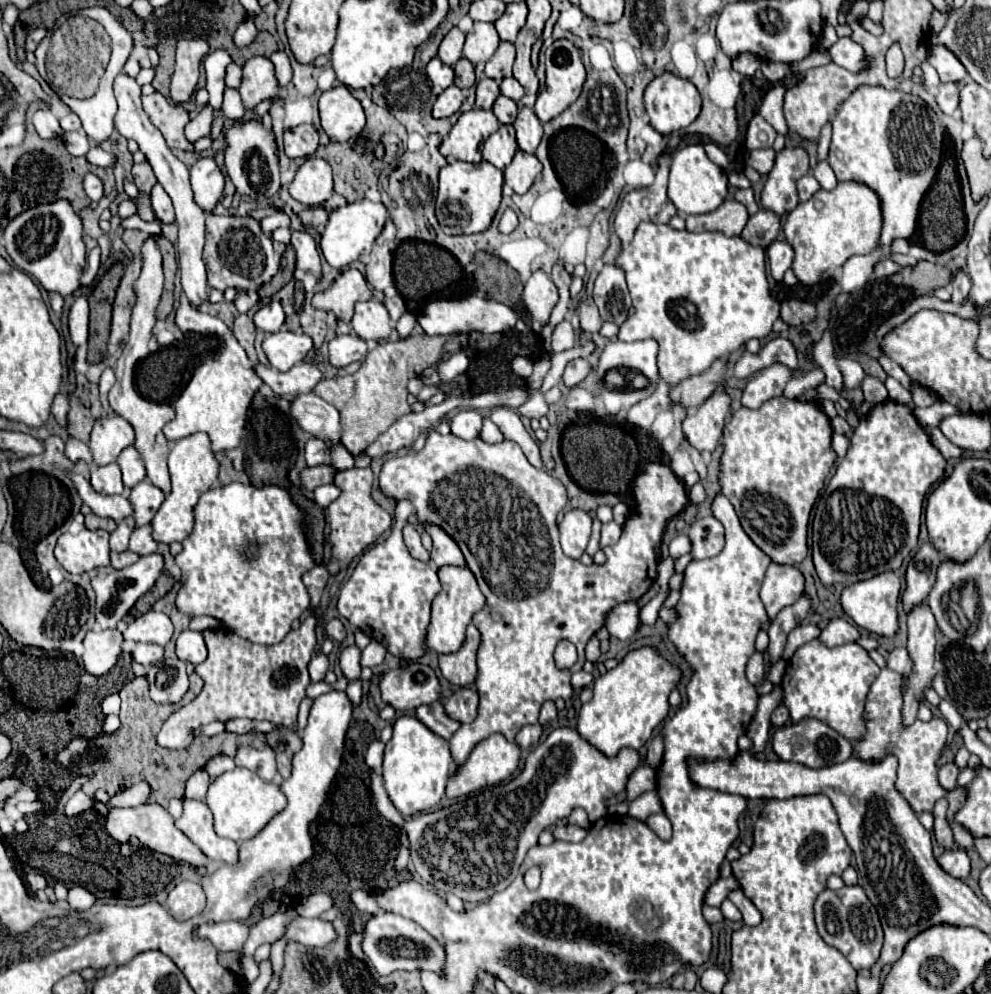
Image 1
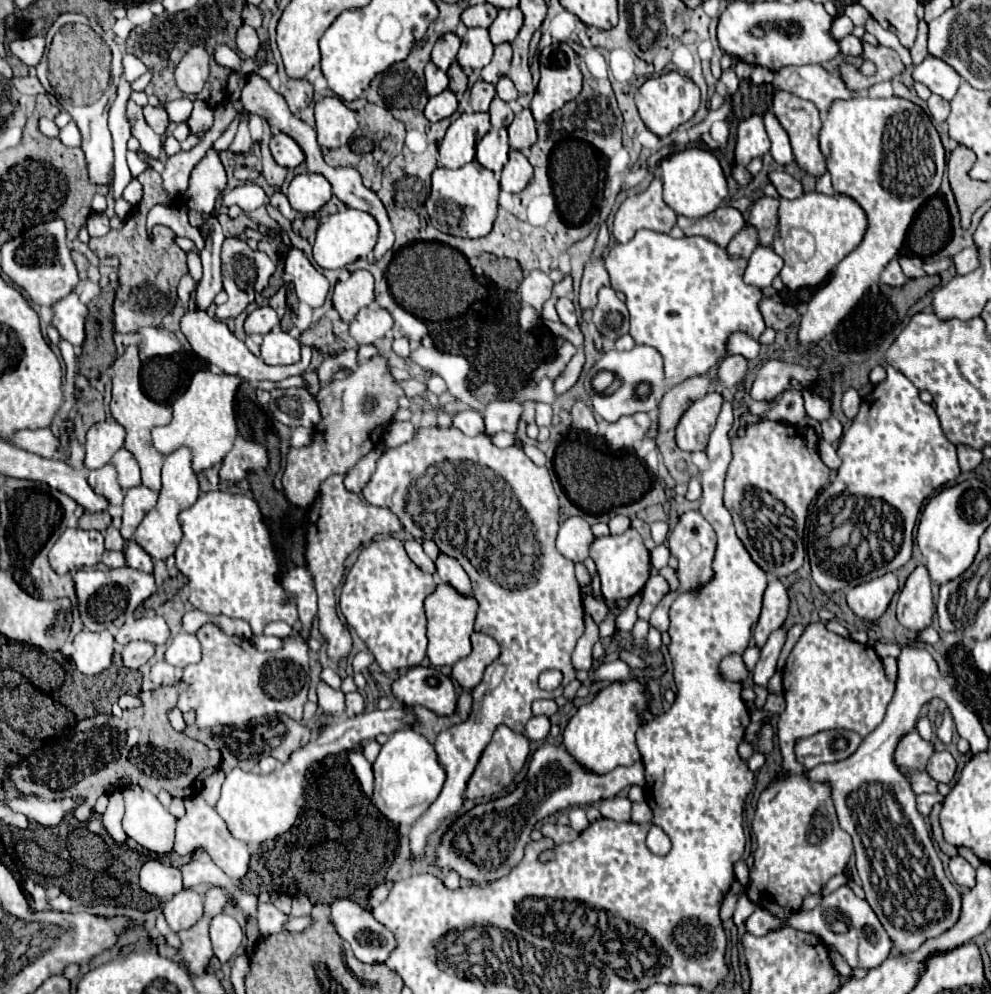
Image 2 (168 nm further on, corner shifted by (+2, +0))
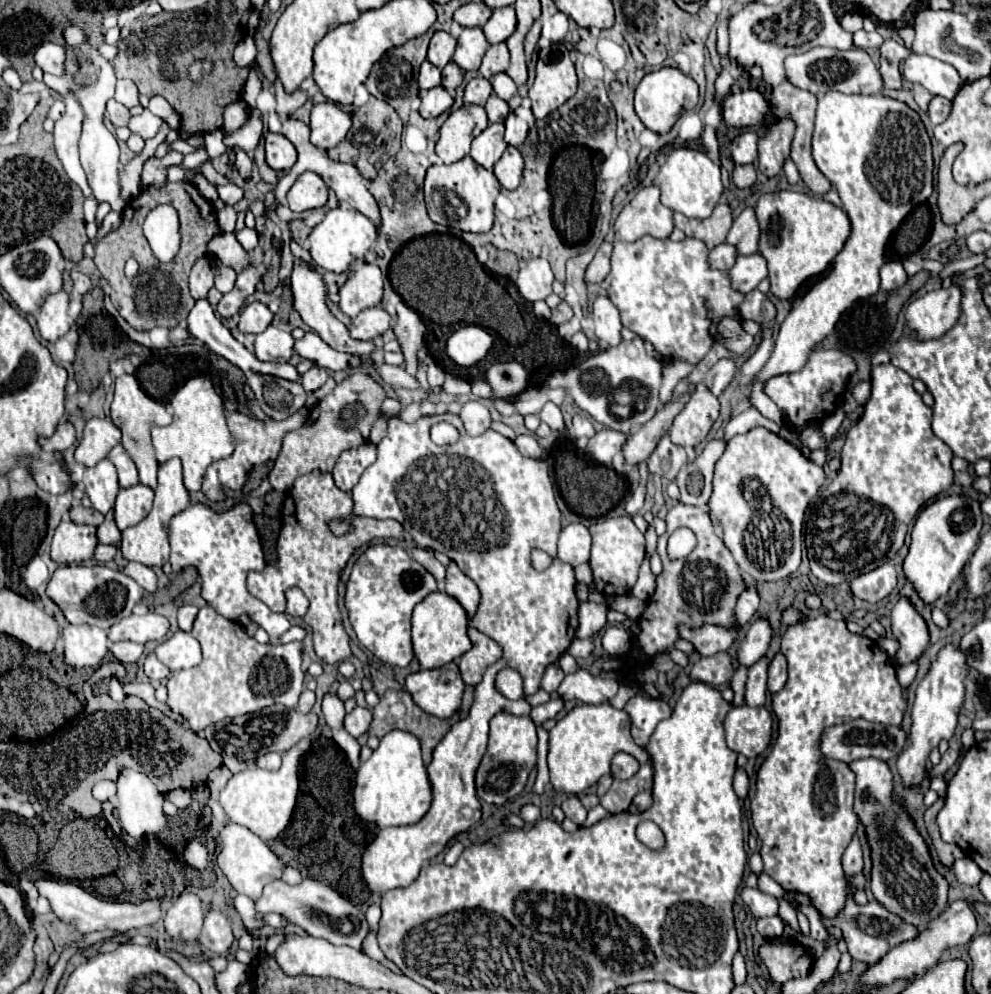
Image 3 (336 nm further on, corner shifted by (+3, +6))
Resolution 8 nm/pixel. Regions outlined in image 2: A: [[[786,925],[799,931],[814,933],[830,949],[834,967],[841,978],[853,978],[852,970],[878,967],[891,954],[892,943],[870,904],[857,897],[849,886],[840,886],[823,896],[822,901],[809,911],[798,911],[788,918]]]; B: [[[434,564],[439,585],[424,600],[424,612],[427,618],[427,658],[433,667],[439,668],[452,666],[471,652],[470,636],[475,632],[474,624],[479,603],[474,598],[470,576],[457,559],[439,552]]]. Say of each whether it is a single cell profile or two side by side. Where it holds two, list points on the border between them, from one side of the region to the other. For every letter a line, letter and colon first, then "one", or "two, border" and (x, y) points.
A: two, border (828, 946), (832, 946), (840, 957), (853, 969)
B: two, border (439, 582), (449, 583), (459, 592), (472, 595)

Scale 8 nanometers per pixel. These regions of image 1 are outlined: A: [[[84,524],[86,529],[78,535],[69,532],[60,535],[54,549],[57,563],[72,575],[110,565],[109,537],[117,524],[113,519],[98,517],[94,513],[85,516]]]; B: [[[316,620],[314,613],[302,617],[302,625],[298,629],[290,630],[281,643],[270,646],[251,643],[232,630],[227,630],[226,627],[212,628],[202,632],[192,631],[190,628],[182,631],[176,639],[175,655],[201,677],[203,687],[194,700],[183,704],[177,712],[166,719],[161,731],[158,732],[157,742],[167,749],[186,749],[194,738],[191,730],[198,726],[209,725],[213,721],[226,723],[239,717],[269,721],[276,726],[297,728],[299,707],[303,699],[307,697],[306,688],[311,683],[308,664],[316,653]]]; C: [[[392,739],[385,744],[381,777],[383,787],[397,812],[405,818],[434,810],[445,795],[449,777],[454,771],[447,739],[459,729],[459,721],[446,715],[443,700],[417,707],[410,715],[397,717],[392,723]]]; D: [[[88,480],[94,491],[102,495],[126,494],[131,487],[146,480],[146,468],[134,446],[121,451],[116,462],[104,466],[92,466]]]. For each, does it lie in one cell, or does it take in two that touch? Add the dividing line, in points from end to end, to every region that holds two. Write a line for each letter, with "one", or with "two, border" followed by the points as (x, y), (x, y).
A: two, border (86, 528), (103, 529), (111, 533)
B: two, border (202, 632), (206, 656), (201, 662), (192, 667)
C: two, border (412, 713), (434, 733), (446, 740)
D: two, border (114, 462), (119, 467), (122, 484), (126, 492)

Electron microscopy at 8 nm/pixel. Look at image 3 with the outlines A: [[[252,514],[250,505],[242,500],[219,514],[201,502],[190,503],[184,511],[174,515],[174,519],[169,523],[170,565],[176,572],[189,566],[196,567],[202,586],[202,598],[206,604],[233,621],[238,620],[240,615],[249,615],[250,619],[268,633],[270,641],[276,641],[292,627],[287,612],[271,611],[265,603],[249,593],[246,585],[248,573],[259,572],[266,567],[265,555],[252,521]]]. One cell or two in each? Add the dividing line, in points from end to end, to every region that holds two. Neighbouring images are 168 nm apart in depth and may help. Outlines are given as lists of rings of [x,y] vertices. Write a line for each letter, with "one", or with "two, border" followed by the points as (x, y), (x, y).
A: one

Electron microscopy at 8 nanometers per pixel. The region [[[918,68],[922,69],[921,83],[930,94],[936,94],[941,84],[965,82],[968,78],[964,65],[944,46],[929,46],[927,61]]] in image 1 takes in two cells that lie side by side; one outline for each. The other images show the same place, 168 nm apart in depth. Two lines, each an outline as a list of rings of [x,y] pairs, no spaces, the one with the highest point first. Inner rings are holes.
[[[929,46],[928,63],[936,69],[941,84],[965,82],[968,72],[956,55],[944,46]]]
[[[928,60],[923,61],[918,68],[922,69],[921,83],[924,85],[924,89],[926,89],[930,94],[936,94],[938,86],[941,85],[936,69],[928,63]]]

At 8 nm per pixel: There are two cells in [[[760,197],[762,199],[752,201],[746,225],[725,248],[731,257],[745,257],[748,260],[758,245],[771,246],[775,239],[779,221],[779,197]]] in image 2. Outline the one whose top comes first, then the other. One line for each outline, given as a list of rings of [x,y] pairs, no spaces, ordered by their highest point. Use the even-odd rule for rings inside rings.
[[[760,197],[762,199],[752,201],[746,220],[758,229],[759,245],[771,246],[777,234],[779,197]]]
[[[746,225],[740,229],[739,233],[736,233],[730,241],[729,245],[726,246],[726,252],[731,257],[745,257],[749,259],[754,249],[759,245],[759,234],[758,229],[754,225]]]

